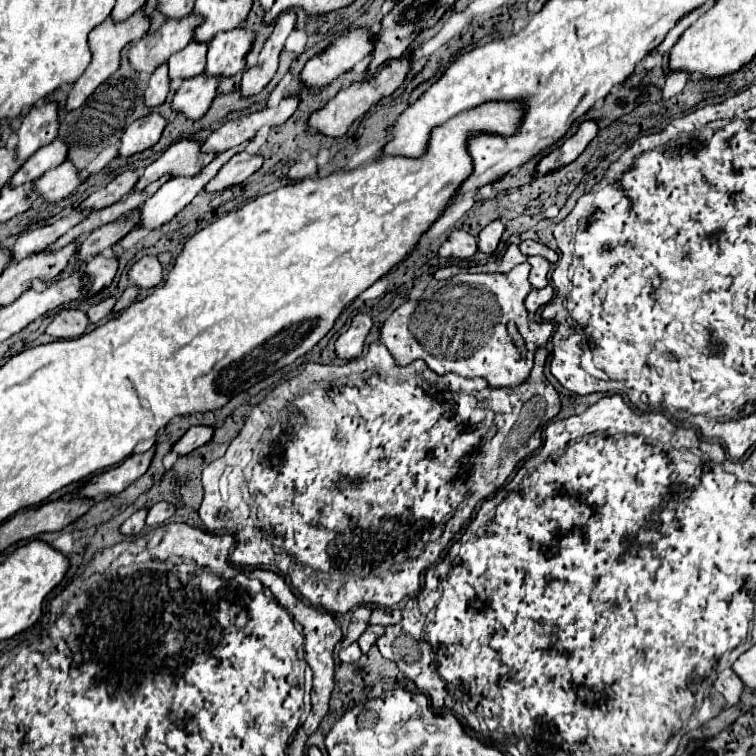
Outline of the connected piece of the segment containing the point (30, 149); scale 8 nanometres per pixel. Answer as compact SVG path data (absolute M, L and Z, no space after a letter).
M42 104L38 108L32 108L24 120L18 134L18 160L26 162L28 158L32 158L32 154L36 150L40 150L42 146L46 146L48 142L52 142L58 134L58 114L56 114L58 106L52 104Z

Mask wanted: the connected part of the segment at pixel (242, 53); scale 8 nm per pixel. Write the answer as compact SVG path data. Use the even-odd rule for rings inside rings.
M234 28L220 32L208 42L208 64L204 76L230 78L246 68L246 54L254 42L254 32Z

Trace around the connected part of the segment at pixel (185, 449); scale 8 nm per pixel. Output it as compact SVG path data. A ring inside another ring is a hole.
M192 426L192 428L174 444L172 450L178 452L180 456L190 454L192 450L208 444L208 442L212 440L212 436L214 436L214 430L216 430L214 426Z

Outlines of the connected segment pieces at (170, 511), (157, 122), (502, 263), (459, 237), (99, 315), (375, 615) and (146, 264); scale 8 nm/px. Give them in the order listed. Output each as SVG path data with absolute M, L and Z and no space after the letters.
M158 502L154 504L150 510L148 510L148 518L146 518L146 524L148 526L158 526L158 524L164 524L168 518L172 518L176 512L176 506L170 504L170 502Z
M150 114L150 116L138 118L124 132L124 136L120 140L118 156L120 158L130 158L138 152L144 152L144 150L152 148L160 140L164 126L166 126L166 120L160 114Z
M510 244L508 250L506 250L506 254L498 260L496 272L508 272L508 270L512 270L514 266L526 262L526 258L528 258L528 256L524 256L516 244Z
M454 230L448 236L448 240L440 246L438 254L442 258L460 258L460 260L464 260L464 258L470 258L476 250L478 250L478 246L476 246L476 238L472 234L464 232L464 230Z
M110 296L110 298L102 300L100 304L92 306L92 308L86 312L86 314L88 314L88 318L90 318L90 322L98 324L98 322L106 320L106 318L112 314L112 308L114 308L114 304L116 304L116 296Z
M374 608L374 612L372 612L372 618L370 618L370 624L372 626L388 626L388 624L392 624L396 620L396 616L394 616L394 610L392 608Z
M156 256L140 258L138 262L134 262L134 266L128 272L130 280L134 280L134 284L140 290L156 288L162 282L162 274L164 274L164 266L160 264L160 260Z

